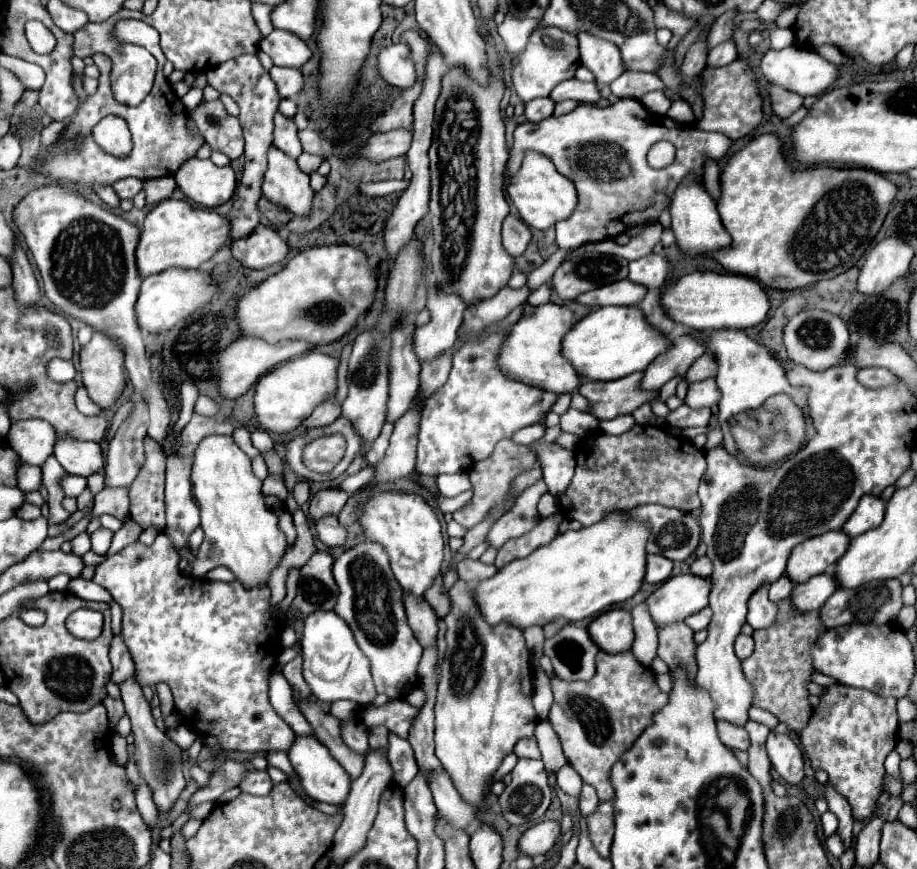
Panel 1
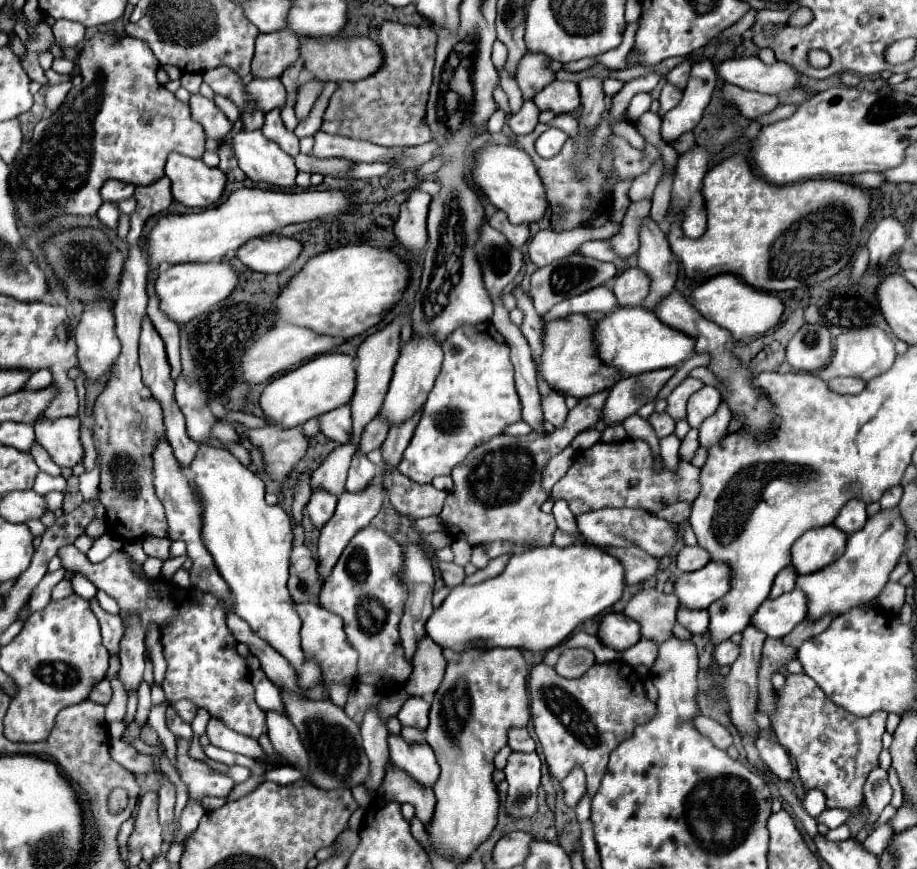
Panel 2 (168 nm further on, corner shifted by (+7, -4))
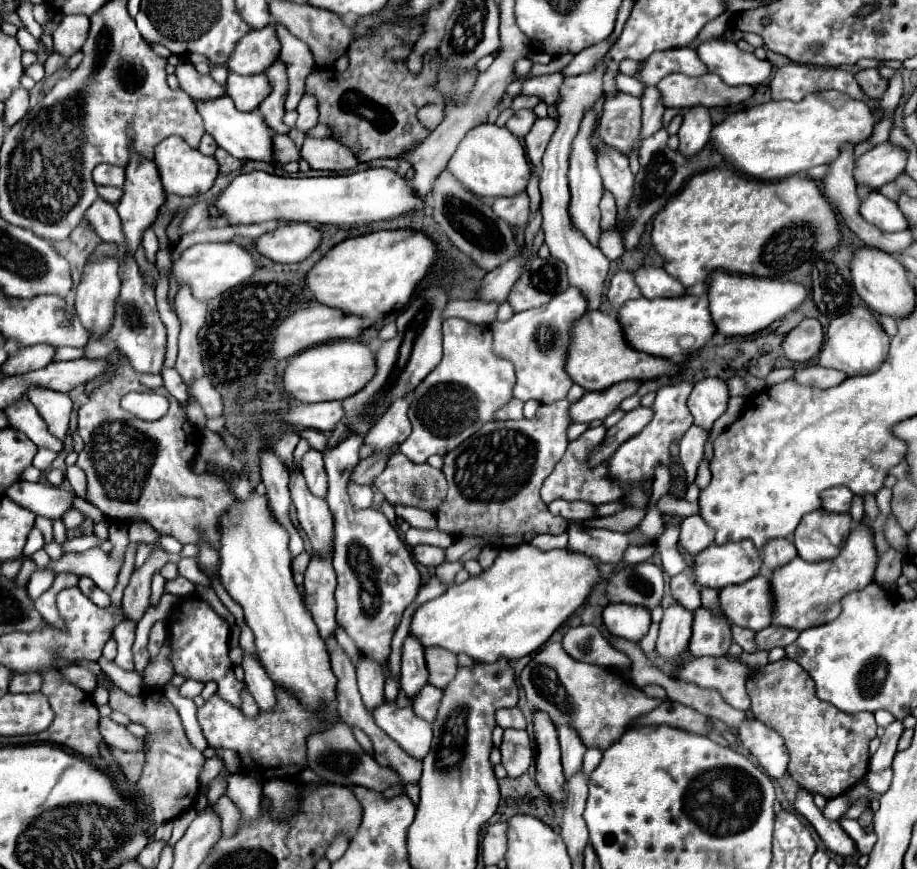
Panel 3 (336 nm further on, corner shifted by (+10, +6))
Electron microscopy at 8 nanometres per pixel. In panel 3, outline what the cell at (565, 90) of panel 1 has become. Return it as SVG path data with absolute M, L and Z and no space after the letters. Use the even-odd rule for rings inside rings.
M559 72L549 74L549 76L539 76L539 78L531 78L531 80L523 82L521 94L525 94L525 96L535 94L547 104L555 104L561 84L563 84L563 74L559 74Z

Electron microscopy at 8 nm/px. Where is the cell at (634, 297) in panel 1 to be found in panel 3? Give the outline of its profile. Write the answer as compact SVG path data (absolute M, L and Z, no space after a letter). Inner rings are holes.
M567 288L565 292L557 294L549 304L523 310L513 314L507 322L493 322L493 352L499 354L499 358L509 358L515 366L515 388L513 396L527 402L537 400L541 404L551 404L557 400L563 400L573 386L571 376L565 372L565 360L567 360L567 348L571 340L571 326L585 314L587 302L579 290Z

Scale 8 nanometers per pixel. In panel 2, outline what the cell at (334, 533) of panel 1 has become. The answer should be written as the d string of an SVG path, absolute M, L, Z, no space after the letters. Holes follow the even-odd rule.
M324 490L312 492L312 498L306 504L306 510L308 510L308 516L316 528L322 528L332 518L332 514L336 510L336 500L338 500L336 496L332 496Z

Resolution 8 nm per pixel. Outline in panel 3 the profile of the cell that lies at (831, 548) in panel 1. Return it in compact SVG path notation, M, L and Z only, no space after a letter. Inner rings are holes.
M815 510L801 518L793 542L803 560L831 560L839 554L851 532L851 514Z

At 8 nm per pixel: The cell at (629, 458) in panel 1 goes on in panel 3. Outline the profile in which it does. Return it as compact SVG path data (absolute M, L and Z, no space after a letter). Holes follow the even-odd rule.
M605 426L585 430L577 440L569 442L565 456L559 460L553 474L543 482L541 498L543 498L545 504L549 504L557 498L563 498L563 500L583 500L583 502L591 502L591 504L597 506L597 504L603 504L603 502L613 502L613 500L617 500L617 496L621 498L623 488L617 486L619 482L613 482L613 478L609 476L607 462L603 462L601 466L591 468L591 470L587 466L587 456L591 452L593 444L599 444L603 440L603 430L605 430Z

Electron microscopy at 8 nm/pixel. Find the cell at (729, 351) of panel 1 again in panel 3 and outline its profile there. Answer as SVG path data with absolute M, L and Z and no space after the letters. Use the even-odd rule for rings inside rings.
M653 264L639 266L635 270L635 282L645 298L673 298L685 294L681 282L677 282L663 268Z

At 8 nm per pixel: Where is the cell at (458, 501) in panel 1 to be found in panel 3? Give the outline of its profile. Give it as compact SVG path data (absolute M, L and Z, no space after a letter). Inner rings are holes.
M401 452L393 454L387 460L385 470L377 476L375 486L383 492L383 496L391 502L391 504L405 504L405 506L415 506L415 508L423 508L431 514L437 514L437 510L441 508L441 502L445 502L445 494L447 494L447 482L441 470L429 466L429 464L413 464L409 462L409 458L405 458ZM415 488L421 488L425 492L425 498L417 498L415 496Z

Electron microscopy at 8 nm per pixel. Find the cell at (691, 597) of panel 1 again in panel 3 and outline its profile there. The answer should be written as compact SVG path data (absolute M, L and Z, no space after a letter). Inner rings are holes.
M749 540L711 544L695 558L693 578L699 586L721 590L729 584L741 584L761 570L761 552Z

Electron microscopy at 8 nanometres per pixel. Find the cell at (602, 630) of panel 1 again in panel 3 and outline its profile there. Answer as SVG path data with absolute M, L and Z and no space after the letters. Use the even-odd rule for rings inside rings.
M607 604L603 612L603 622L611 630L611 634L639 642L651 624L651 612L645 606L629 606L629 604Z

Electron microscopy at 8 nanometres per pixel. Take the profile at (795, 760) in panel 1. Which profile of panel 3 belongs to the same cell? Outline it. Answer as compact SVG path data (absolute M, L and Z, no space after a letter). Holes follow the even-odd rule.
M745 718L737 730L737 738L771 778L781 778L787 772L789 754L783 738L773 728L757 722L755 718Z

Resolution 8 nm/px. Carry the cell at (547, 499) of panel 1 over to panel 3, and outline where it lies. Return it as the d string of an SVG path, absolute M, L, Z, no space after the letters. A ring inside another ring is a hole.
M553 500L548 504L548 509L563 516L567 520L589 520L595 516L595 506L589 502L565 502L565 500Z

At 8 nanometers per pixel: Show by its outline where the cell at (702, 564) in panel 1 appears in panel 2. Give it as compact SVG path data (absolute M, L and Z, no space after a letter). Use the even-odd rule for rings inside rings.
M684 546L678 552L678 570L680 572L694 572L704 568L710 562L710 556L700 546Z

